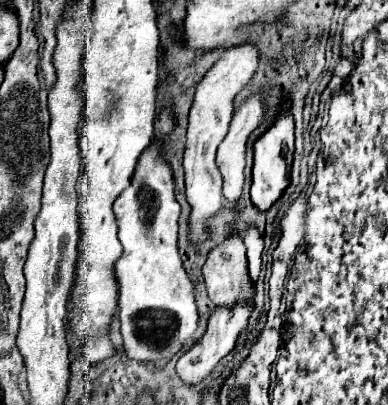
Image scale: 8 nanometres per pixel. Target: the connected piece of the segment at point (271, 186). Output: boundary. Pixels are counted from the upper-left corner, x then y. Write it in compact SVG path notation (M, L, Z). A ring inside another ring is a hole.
M288 104L284 112L274 122L274 126L264 132L262 138L254 144L254 182L250 190L250 200L258 208L258 212L268 212L272 204L282 196L282 192L290 186L290 170L292 170L292 156L294 156L294 122L288 114Z

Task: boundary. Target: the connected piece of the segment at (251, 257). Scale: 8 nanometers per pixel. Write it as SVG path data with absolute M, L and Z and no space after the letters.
M250 226L248 228L248 232L246 232L246 236L244 236L244 244L246 244L246 256L248 256L248 270L250 270L250 276L252 276L252 280L256 282L256 278L258 278L258 274L260 274L260 256L262 256L262 248L264 248L264 240L262 240L262 236L260 236L260 232L254 228L254 226Z

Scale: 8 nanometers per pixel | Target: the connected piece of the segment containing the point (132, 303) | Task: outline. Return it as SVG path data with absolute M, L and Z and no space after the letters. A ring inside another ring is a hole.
M152 144L144 150L144 156L140 156L136 170L132 174L132 184L120 194L120 198L114 202L114 214L118 222L118 240L122 244L122 256L116 262L116 280L120 286L118 292L118 318L120 318L120 332L124 340L124 352L126 358L136 362L154 362L158 358L172 358L176 356L184 342L190 340L196 334L198 328L198 312L194 304L192 294L192 282L182 266L180 254L178 254L178 216L180 216L180 204L176 200L176 186L174 186L174 172L156 152L156 144Z

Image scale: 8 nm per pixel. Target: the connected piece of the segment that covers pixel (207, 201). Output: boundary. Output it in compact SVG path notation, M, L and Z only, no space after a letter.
M254 44L230 46L222 52L220 60L204 74L204 78L196 86L194 102L190 108L190 124L186 134L186 150L184 150L184 174L186 174L186 196L190 204L190 220L188 220L188 244L200 248L208 238L208 224L222 208L222 172L216 164L216 150L228 134L230 118L234 112L234 96L252 80L260 64L260 50Z

